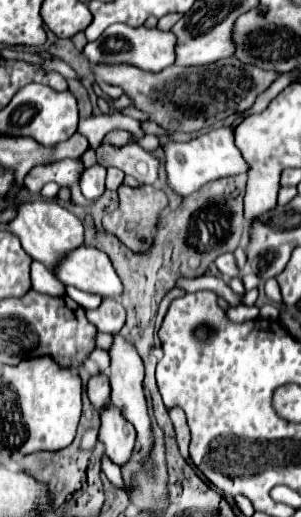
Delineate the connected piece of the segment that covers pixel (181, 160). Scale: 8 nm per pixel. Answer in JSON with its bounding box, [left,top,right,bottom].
[167,125,247,197]

